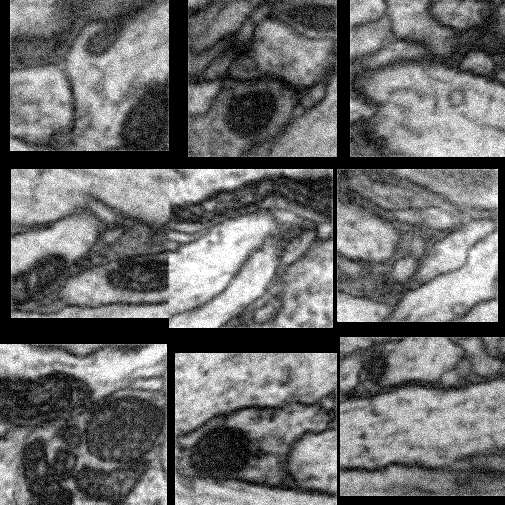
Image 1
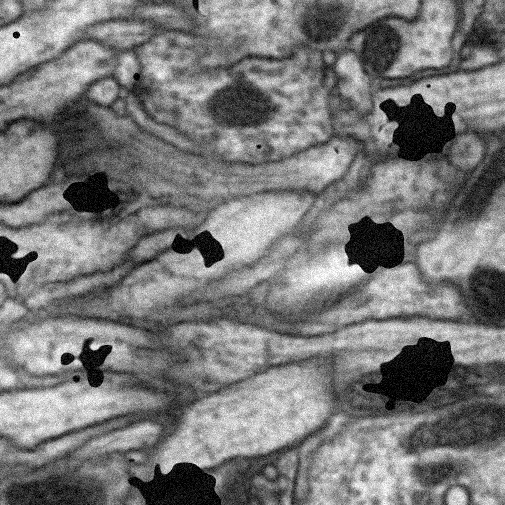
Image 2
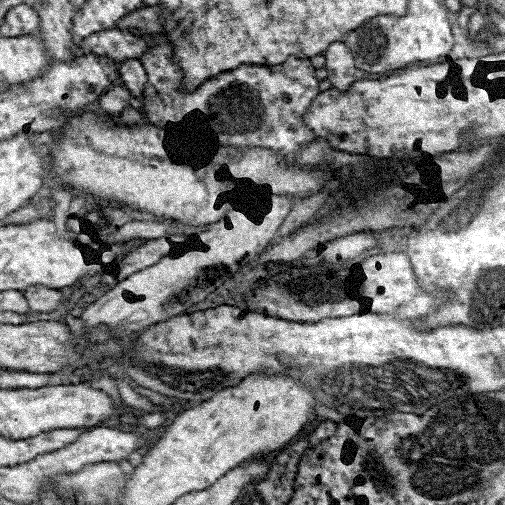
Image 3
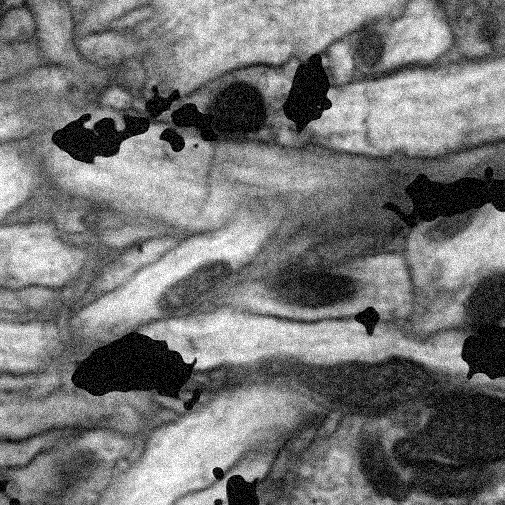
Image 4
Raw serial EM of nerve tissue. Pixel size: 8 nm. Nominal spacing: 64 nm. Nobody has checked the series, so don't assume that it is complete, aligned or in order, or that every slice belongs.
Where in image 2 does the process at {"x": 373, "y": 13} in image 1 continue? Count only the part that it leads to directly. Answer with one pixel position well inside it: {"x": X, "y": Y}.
{"x": 8, "y": 10}

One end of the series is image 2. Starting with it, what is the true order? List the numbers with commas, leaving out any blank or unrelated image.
2, 3, 4, 1

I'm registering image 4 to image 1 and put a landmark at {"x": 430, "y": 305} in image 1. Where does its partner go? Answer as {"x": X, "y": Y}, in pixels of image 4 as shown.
{"x": 93, "y": 327}

